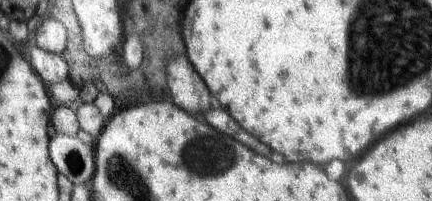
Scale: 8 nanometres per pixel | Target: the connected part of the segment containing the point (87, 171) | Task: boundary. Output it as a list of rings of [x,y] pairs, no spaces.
[[[55,132],[48,143],[49,155],[59,174],[73,185],[86,184],[95,173],[94,145],[87,145],[77,135]]]

